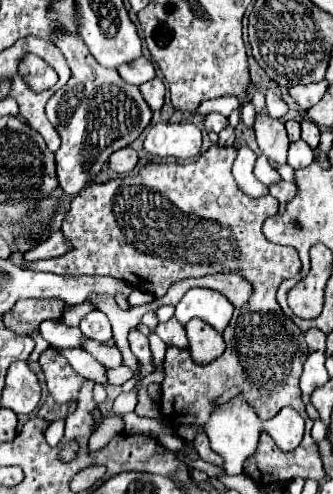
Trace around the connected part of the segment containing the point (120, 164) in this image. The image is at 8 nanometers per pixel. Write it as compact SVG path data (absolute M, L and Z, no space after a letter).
M128 146L128 148L122 148L122 150L116 150L116 152L110 156L110 160L108 160L110 168L112 168L116 174L128 174L128 172L132 172L134 166L136 166L136 162L138 162L138 154L136 154L136 150L132 150L130 146Z

